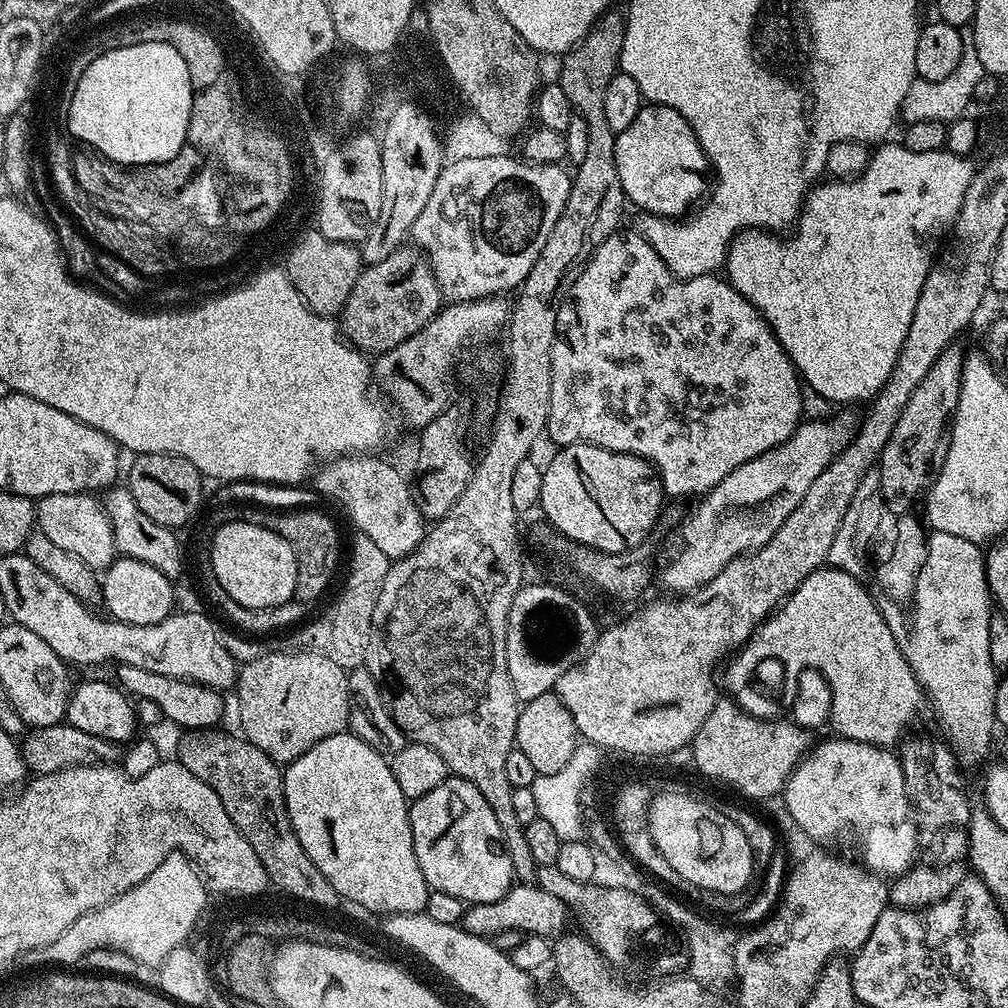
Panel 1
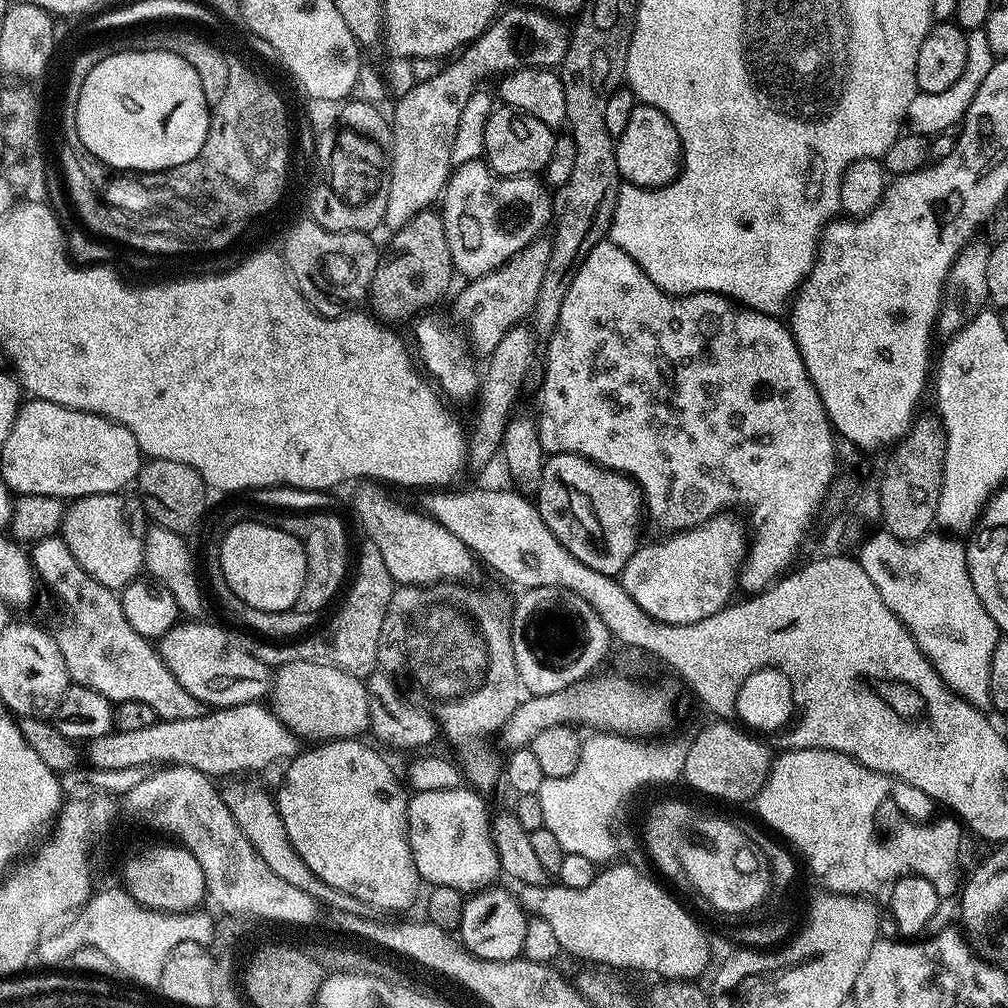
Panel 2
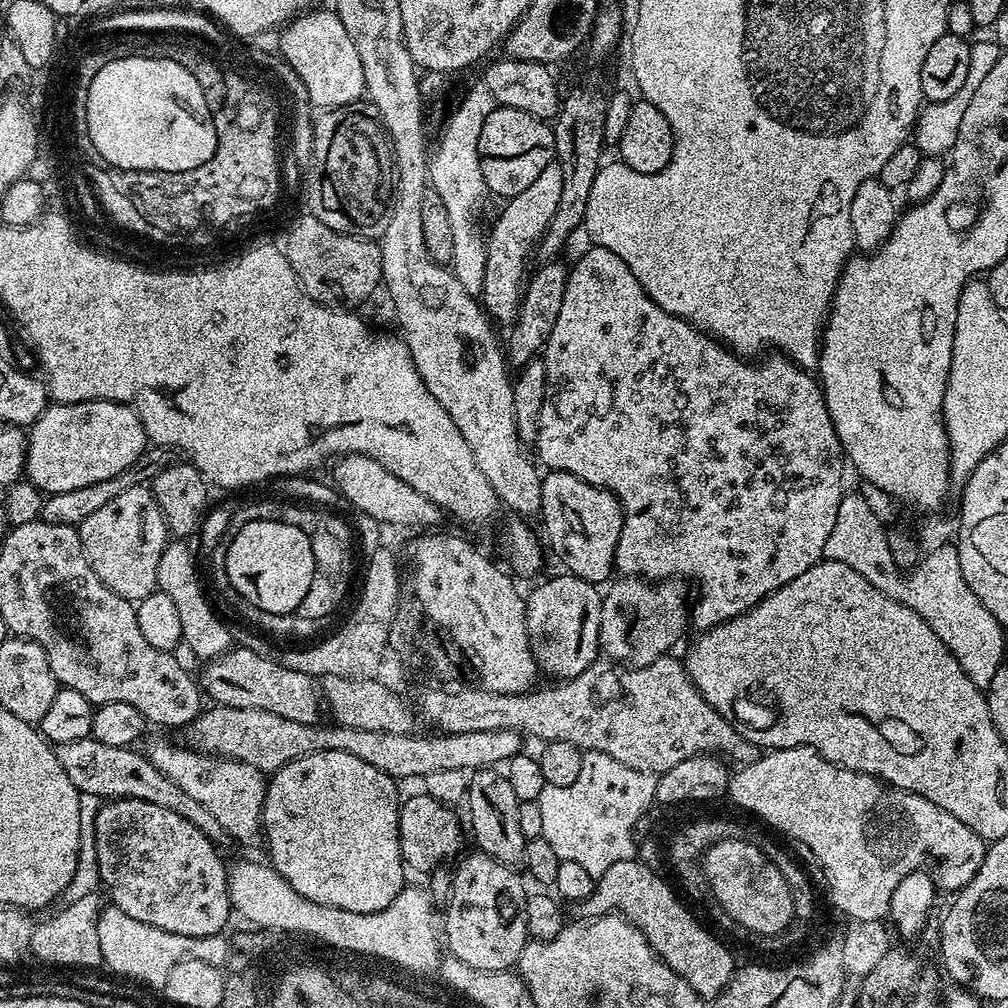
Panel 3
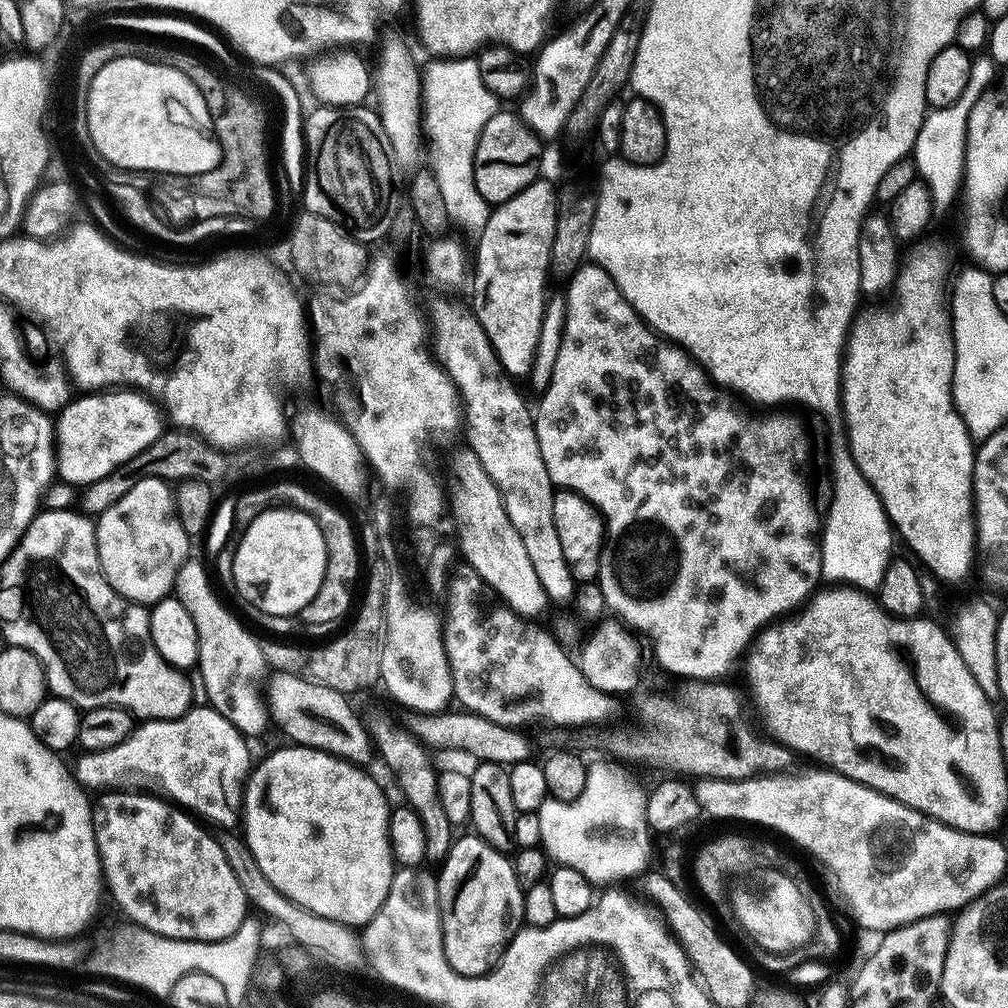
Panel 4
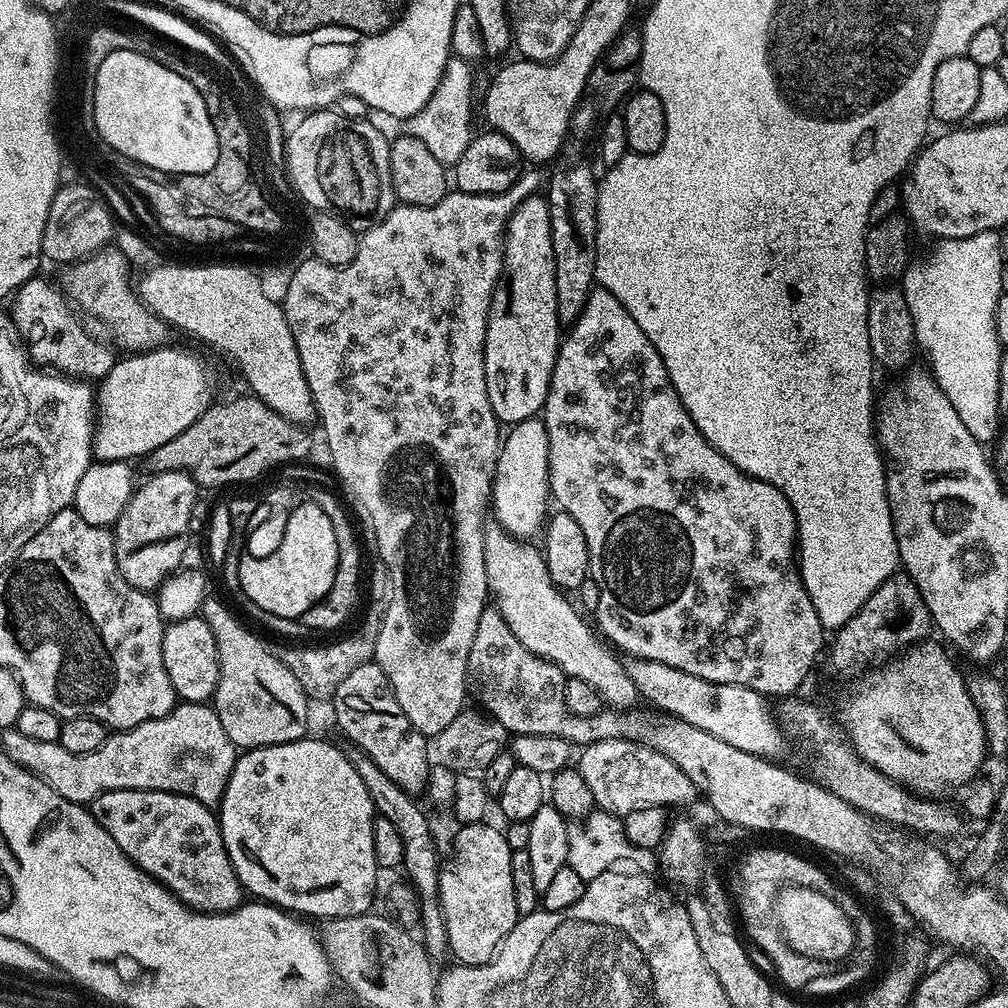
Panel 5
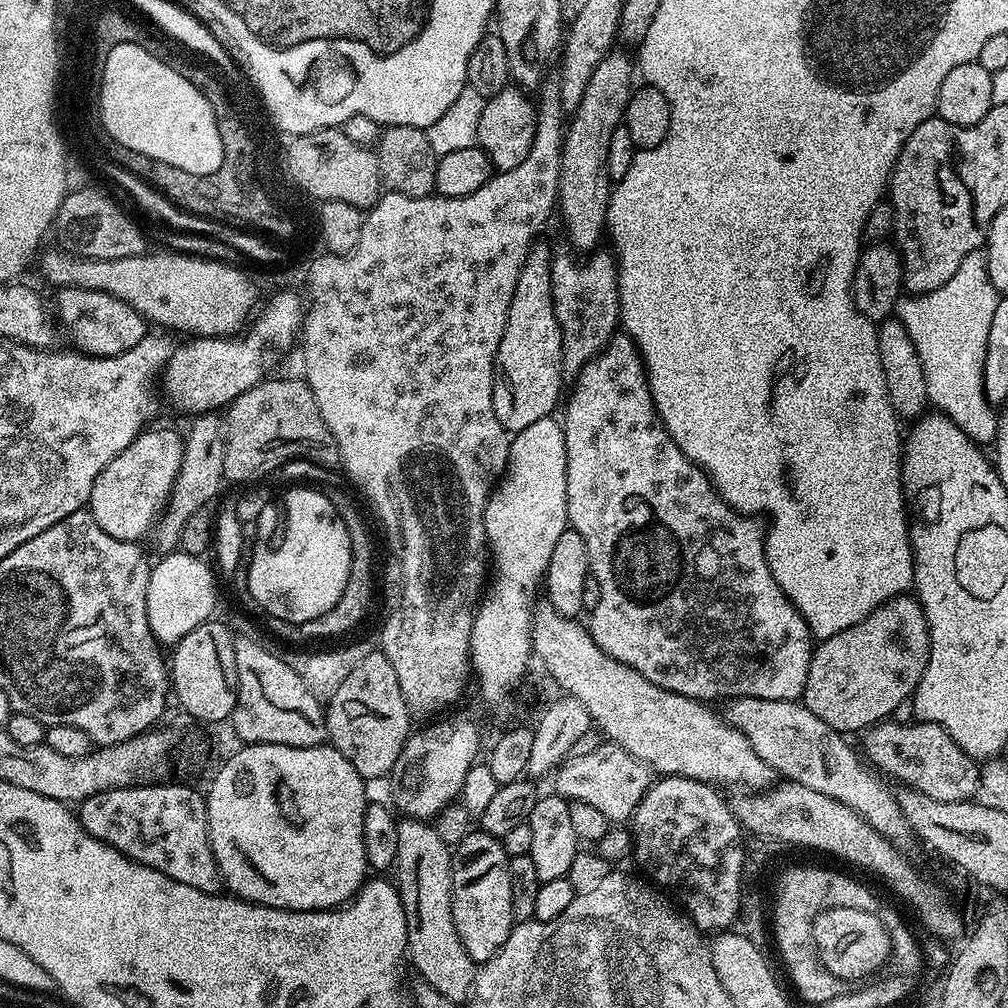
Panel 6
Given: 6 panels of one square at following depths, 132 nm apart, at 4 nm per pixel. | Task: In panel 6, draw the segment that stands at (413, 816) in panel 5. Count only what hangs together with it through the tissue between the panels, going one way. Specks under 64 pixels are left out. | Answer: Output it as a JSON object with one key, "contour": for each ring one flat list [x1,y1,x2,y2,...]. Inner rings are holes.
{"contour":[[401,819,398,823,398,858,394,865,394,883,406,914,408,931,407,959,412,960,419,979,434,986,438,994,457,1002,467,1001,476,980,478,965,466,954,462,938,454,926,452,913,453,849,438,836,426,820]]}

